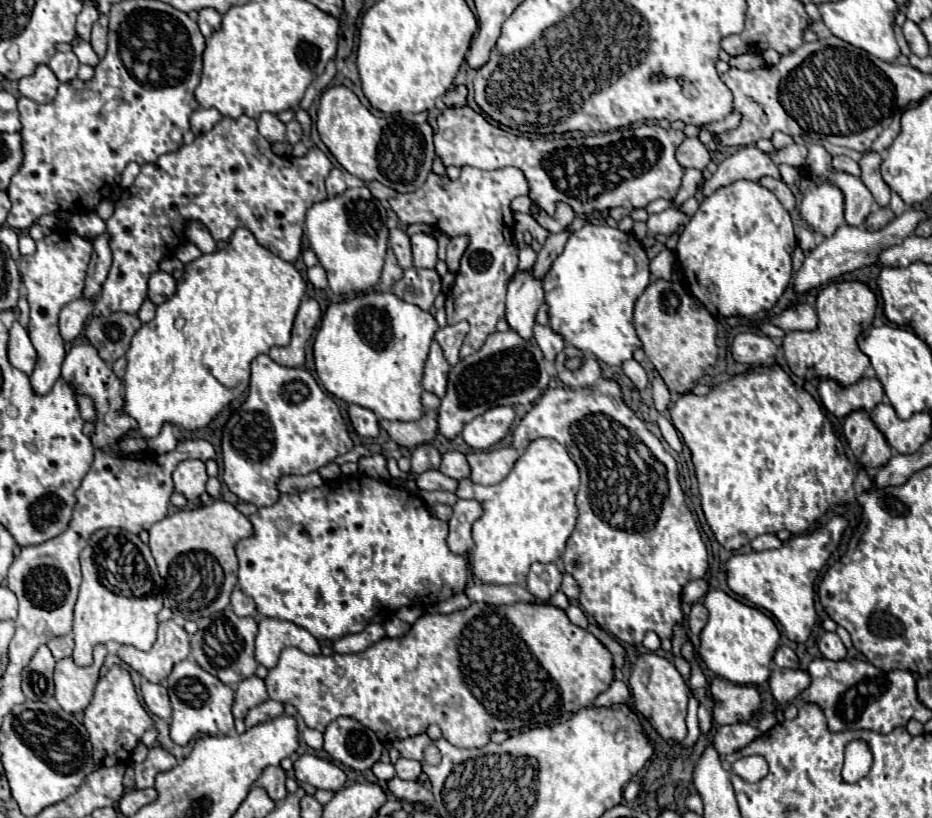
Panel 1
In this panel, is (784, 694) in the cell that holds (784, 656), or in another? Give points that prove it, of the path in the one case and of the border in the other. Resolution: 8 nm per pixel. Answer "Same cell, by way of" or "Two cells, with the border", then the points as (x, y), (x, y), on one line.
Two cells, with the border (773, 666), (789, 669), (798, 669), (802, 667)

